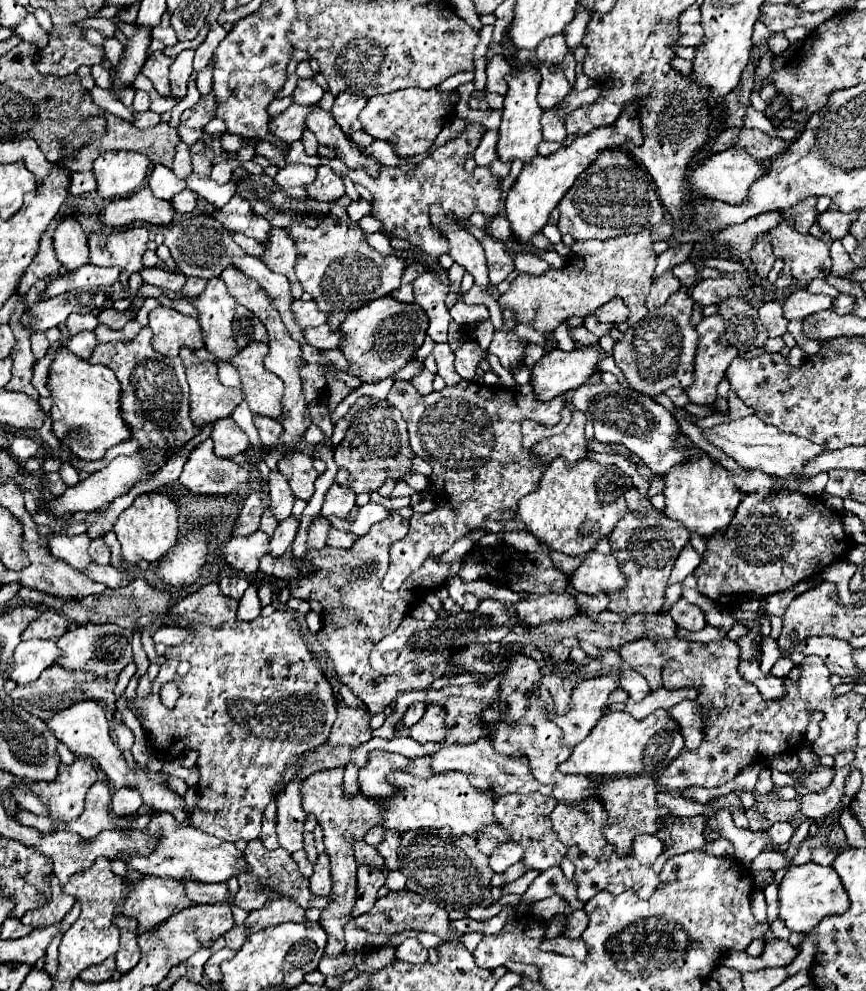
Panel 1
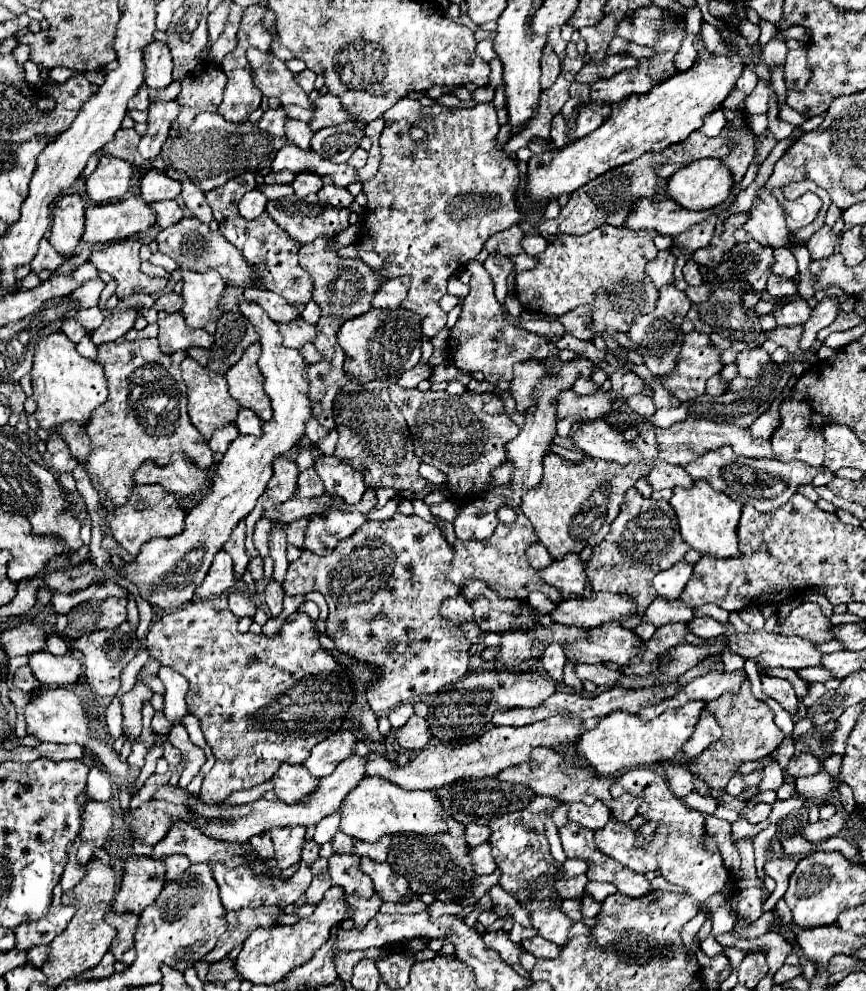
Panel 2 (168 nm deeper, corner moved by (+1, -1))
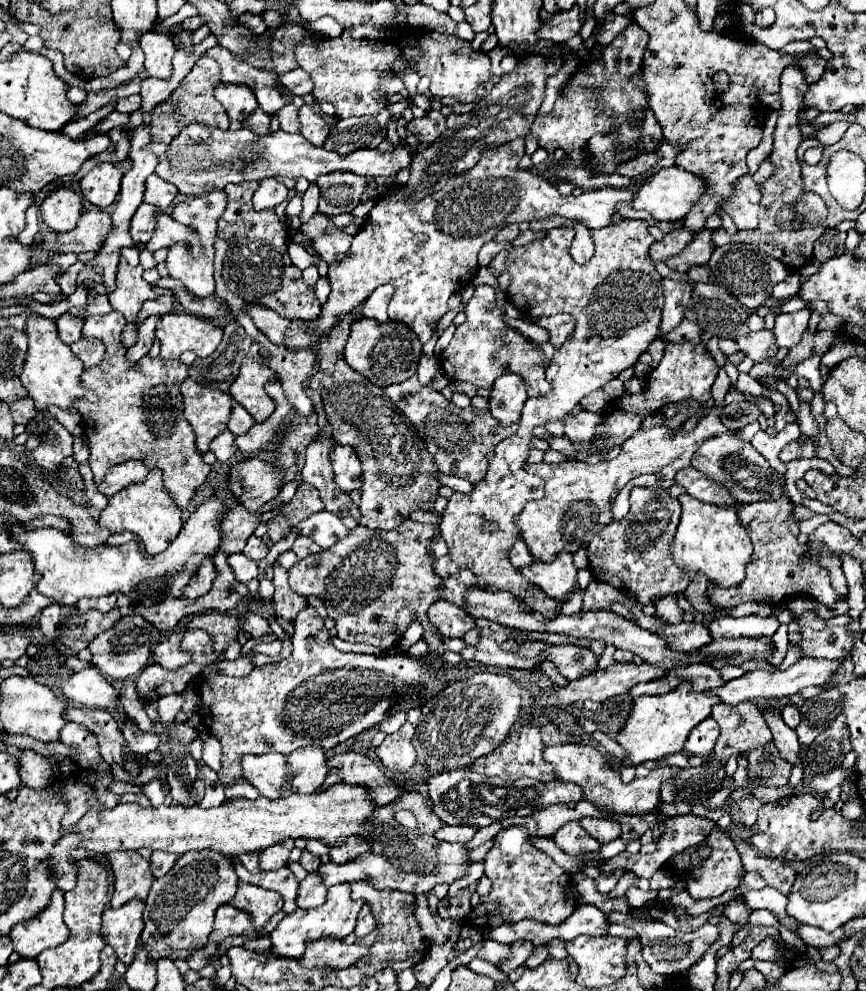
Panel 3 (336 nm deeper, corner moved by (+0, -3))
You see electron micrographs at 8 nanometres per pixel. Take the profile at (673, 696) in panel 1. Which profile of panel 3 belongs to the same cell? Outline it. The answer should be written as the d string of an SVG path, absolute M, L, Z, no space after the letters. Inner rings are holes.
M801 658L797 660L789 670L755 670L749 672L741 678L729 680L725 686L715 688L715 694L725 702L725 704L739 704L739 702L753 702L753 700L781 700L787 698L791 694L797 694L801 688L807 686L819 686L825 684L827 678L831 676L831 670L835 670L835 666L839 666L839 660L817 660L817 658Z

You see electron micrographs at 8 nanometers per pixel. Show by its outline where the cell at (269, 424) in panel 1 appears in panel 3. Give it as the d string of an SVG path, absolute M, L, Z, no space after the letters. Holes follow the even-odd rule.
M233 402L233 410L231 410L231 418L229 418L229 422L227 422L227 430L233 432L235 436L243 436L243 434L249 432L249 428L251 428L253 424L255 424L255 422L253 422L251 414L249 414L245 408L241 408L237 402Z

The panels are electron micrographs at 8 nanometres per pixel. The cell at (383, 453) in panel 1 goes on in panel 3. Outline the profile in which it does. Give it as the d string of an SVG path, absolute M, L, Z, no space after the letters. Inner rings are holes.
M343 358L337 360L337 366L329 376L325 372L315 372L307 380L307 386L319 392L335 442L347 444L359 454L363 466L359 524L389 532L415 510L431 512L435 498L439 496L437 490L441 488L441 482L437 480L439 468L415 426L397 410L383 390L351 370Z

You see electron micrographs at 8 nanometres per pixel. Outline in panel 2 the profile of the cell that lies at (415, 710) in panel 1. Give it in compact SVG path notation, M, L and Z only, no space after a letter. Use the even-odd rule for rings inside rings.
M406 702L406 704L400 704L398 708L394 708L394 712L388 714L388 720L390 720L392 728L396 730L396 728L404 726L412 714L414 714L414 708L412 708L410 702Z

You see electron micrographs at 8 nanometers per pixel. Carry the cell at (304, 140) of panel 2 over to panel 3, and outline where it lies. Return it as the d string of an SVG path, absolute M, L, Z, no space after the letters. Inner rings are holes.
M287 104L281 110L277 110L275 118L279 120L283 132L297 132L297 126L299 126L299 122L297 122L297 108L293 104Z

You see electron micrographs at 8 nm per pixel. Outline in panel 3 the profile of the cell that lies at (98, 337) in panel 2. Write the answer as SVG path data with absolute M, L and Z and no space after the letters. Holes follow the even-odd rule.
M169 294L169 296L159 296L155 300L147 300L139 312L139 322L143 322L145 318L149 316L165 316L165 314L171 314L173 312L173 302L175 298Z

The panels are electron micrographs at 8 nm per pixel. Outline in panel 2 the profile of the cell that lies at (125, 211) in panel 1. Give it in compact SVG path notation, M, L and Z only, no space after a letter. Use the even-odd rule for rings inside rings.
M130 196L116 204L88 206L82 238L92 244L124 240L154 226L156 218L156 212L142 200L142 196Z

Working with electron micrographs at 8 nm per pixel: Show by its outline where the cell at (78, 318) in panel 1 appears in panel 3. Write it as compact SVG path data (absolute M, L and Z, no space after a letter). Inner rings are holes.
M63 314L59 320L55 320L57 324L57 334L65 344L73 344L81 338L81 330L83 330L83 318L73 316L73 314Z

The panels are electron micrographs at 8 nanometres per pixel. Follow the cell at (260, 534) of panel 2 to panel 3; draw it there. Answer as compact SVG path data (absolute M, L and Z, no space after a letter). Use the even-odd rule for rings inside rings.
M251 536L249 540L247 540L247 546L243 548L243 552L245 552L245 556L247 558L251 558L251 560L261 560L261 558L265 558L267 556L267 552L269 552L269 548L261 542L261 538L257 538L257 536Z

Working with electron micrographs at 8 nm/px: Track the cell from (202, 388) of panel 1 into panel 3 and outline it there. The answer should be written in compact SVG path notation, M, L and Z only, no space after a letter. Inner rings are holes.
M191 378L183 380L179 390L183 394L183 416L195 432L195 448L203 454L211 440L227 428L233 400L225 392L199 386Z

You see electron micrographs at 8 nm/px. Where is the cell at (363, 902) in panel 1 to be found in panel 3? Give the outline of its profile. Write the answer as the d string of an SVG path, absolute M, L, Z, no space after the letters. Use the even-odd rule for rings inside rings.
M365 904L359 912L359 918L357 918L357 928L355 928L355 936L357 938L363 938L367 936L371 930L375 928L375 918L371 914L371 908Z

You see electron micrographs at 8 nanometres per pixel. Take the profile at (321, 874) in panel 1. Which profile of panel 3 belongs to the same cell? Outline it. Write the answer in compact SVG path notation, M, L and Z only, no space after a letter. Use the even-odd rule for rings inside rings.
M311 872L303 882L299 882L299 892L297 892L297 906L299 908L317 908L325 902L327 888L321 884L321 878Z

